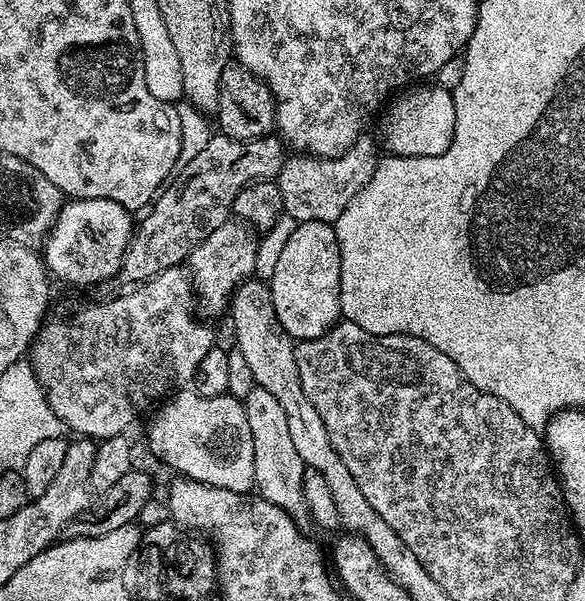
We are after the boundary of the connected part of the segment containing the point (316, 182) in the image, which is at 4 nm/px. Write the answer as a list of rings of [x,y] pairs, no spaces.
[[[368,134],[361,135],[360,139],[351,148],[346,149],[341,156],[317,158],[307,154],[289,155],[285,159],[278,177],[287,219],[290,218],[292,222],[299,222],[301,224],[306,222],[322,222],[323,224],[335,225],[336,220],[342,214],[342,210],[346,210],[346,206],[350,206],[354,194],[358,194],[358,190],[362,190],[362,186],[366,186],[366,182],[370,182],[370,178],[376,170],[378,163],[376,148],[378,152],[378,144],[375,139],[373,140],[368,137]]]

